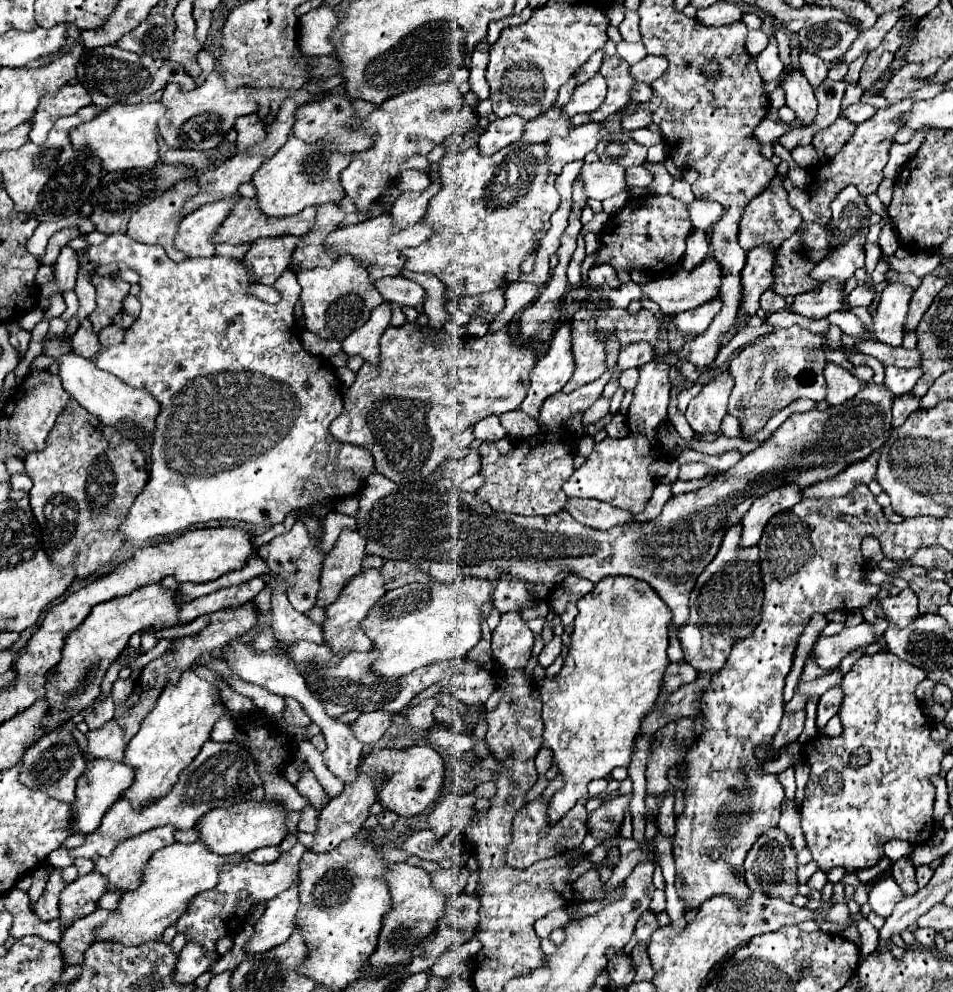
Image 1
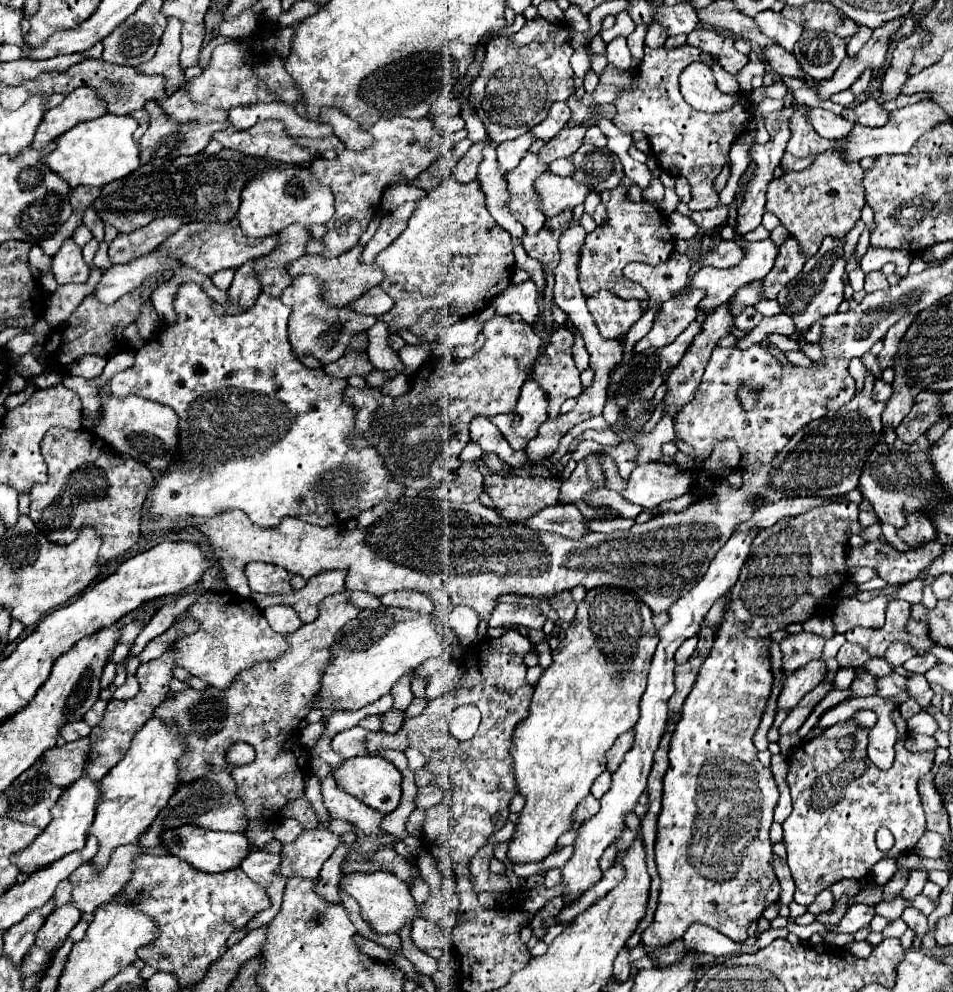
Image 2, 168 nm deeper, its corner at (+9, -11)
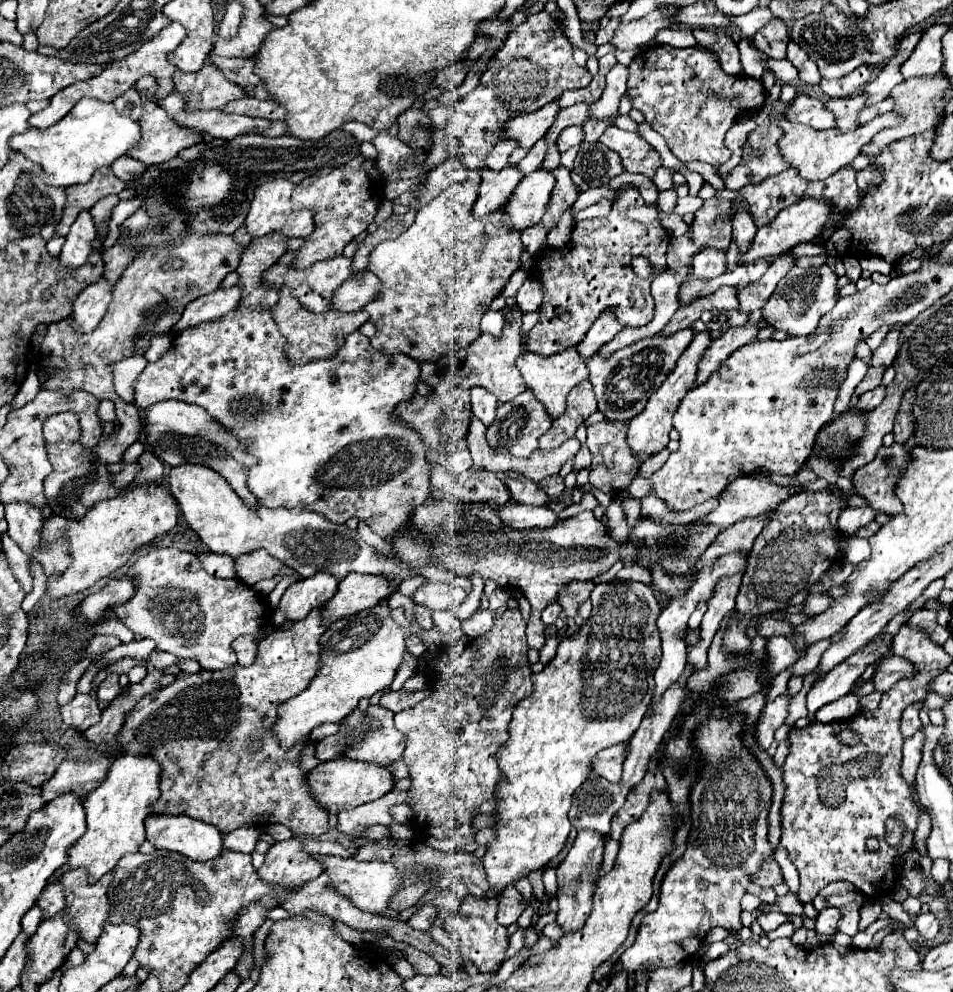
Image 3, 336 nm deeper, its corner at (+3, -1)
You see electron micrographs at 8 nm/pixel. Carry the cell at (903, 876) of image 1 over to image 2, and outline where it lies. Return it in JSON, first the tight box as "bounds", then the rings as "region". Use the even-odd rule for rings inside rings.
{"bounds":[902,907,930,935],"region":[[[908,907],[908,909],[902,913],[902,919],[904,919],[904,923],[906,923],[916,935],[924,935],[924,933],[928,933],[928,929],[930,929],[926,915],[922,915],[918,909]]]}

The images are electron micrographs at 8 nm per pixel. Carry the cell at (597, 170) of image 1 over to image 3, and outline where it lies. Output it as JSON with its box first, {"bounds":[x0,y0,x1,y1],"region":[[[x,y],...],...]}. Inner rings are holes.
{"bounds":[504,169,554,231],"region":[[[538,169],[534,173],[528,173],[514,189],[510,201],[504,205],[504,209],[510,213],[510,227],[524,231],[526,227],[536,225],[550,203],[552,189],[554,189],[552,171]]]}

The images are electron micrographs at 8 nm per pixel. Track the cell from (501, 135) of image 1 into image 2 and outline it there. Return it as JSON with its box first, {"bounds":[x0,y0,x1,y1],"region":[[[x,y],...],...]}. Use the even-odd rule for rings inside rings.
{"bounds":[452,143,482,183],"region":[[[474,143],[470,147],[470,151],[456,163],[456,167],[452,169],[452,175],[458,183],[470,183],[476,177],[478,165],[482,161],[482,143]]]}

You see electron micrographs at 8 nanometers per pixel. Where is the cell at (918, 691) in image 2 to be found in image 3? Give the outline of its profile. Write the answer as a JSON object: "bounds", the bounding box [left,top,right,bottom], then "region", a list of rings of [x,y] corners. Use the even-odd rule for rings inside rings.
{"bounds":[874,655,918,691],"region":[[[896,655],[886,657],[876,667],[876,675],[874,675],[876,691],[890,691],[900,679],[910,679],[916,673],[918,671],[914,669],[914,665],[910,661],[906,661],[904,657],[896,657]]]}

